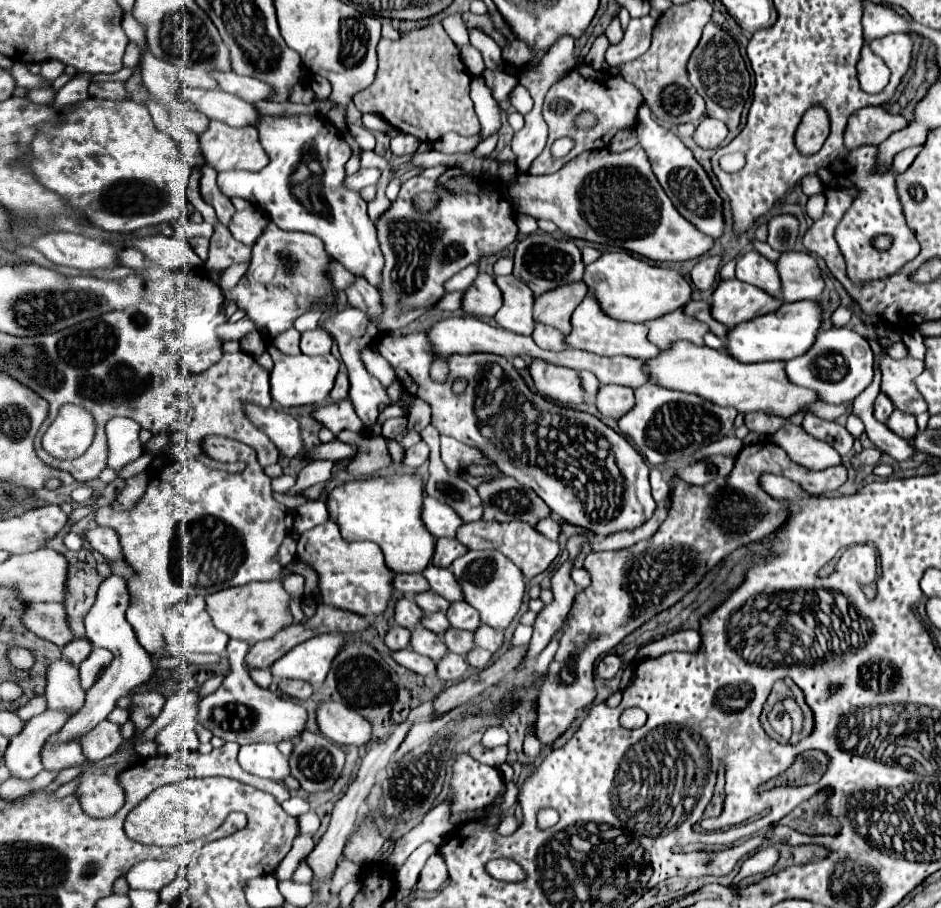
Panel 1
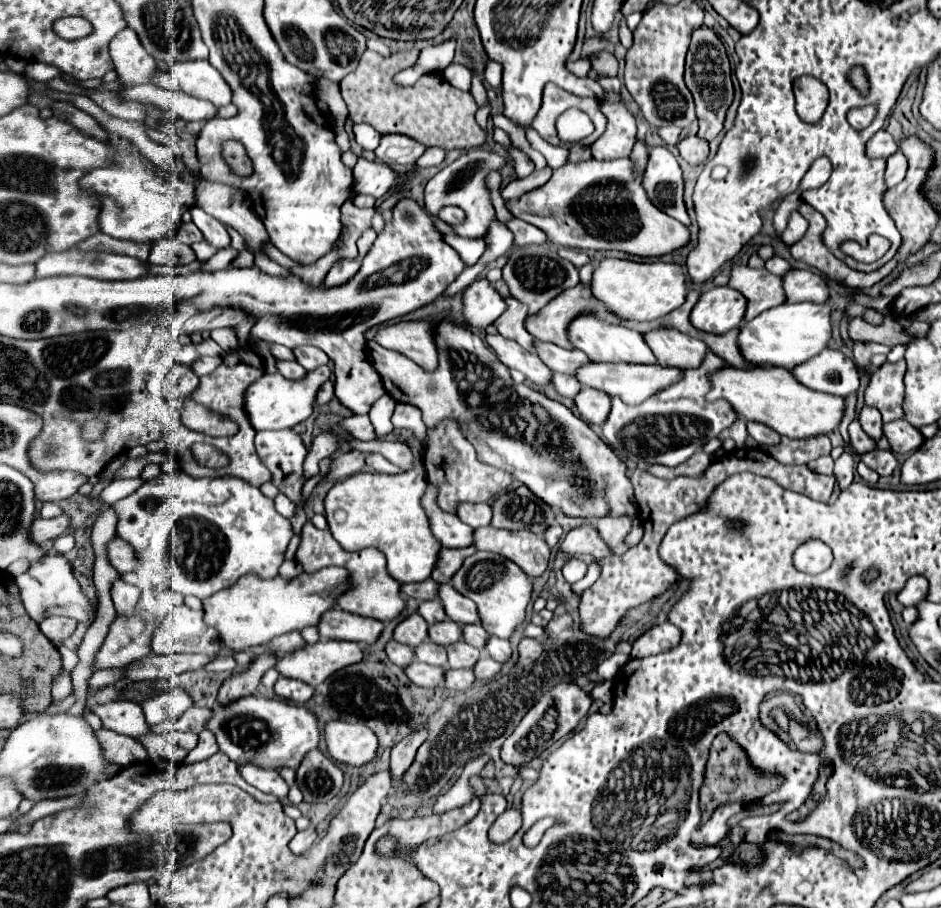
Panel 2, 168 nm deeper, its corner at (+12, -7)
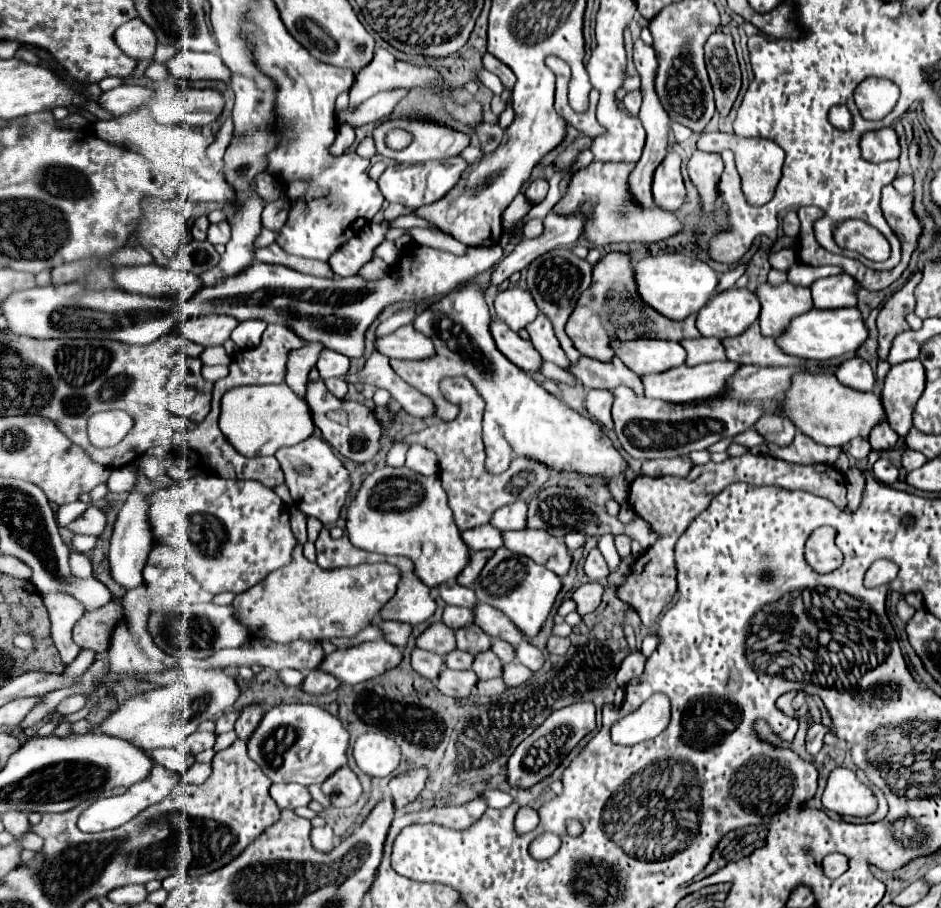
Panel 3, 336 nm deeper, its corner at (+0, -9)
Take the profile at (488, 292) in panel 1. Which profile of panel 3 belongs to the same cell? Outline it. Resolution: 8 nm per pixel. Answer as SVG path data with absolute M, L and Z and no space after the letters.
M526 290L498 292L498 296L494 300L494 308L496 308L496 318L506 322L516 332L522 330L526 324L530 324L538 314L536 304L534 304L530 292L526 292Z

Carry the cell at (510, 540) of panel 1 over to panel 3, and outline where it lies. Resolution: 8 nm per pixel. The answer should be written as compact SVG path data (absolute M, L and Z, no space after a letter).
M546 530L502 532L502 540L504 548L534 558L534 562L558 576L564 576L572 564L572 554L566 550L566 544Z

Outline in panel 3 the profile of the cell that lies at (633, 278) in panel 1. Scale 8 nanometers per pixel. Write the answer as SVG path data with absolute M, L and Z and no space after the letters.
M662 254L662 256L648 256L634 264L634 282L638 288L640 298L670 320L684 320L688 314L698 312L712 296L718 276L716 272L698 258L684 256L684 254Z

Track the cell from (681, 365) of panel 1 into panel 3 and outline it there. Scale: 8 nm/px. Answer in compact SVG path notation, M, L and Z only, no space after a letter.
M794 374L788 390L782 394L780 404L782 414L808 438L824 446L844 446L856 436L868 436L870 430L884 420L884 408L880 394L858 392L842 386L834 374Z

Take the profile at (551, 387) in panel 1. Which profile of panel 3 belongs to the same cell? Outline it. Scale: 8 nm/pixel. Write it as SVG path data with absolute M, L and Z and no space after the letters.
M492 322L490 324L490 332L492 338L498 346L498 350L510 360L514 362L518 368L522 368L528 374L540 372L542 368L542 356L538 354L538 350L532 346L530 340L520 338L514 330L510 330L504 322Z

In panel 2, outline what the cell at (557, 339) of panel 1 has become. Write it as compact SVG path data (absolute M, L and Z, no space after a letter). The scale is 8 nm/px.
M536 342L536 354L552 372L562 372L570 376L574 376L574 372L582 364L590 362L590 358L582 350L566 350L548 342Z

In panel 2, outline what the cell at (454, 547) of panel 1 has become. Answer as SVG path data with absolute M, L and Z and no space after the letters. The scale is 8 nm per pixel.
M472 546L468 548L460 548L460 550L450 550L450 548L442 548L440 550L440 558L438 558L438 566L432 572L432 578L440 584L448 584L454 576L454 572L458 572L458 568L462 566L462 560L466 560L466 556L472 556L476 550Z

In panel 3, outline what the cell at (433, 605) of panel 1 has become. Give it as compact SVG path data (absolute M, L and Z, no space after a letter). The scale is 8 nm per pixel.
M446 606L444 608L444 614L442 614L442 622L452 628L452 630L458 630L466 624L472 622L472 616L470 616L470 608L460 608L460 606Z

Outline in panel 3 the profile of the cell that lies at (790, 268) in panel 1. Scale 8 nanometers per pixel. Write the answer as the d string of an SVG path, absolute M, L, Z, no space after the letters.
M848 274L816 280L810 290L816 308L856 306L856 280Z

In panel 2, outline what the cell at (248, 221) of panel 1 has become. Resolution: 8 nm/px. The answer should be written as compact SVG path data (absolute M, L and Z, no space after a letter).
M196 206L190 208L190 214L192 214L192 222L198 226L206 242L210 242L218 250L230 246L230 236L228 236L226 226L222 226L218 220L214 220L212 216L208 216L206 212L202 212Z

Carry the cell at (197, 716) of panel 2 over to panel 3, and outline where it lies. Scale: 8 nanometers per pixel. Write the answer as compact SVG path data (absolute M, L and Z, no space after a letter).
M226 710L222 716L216 718L216 734L222 734L222 732L230 732L234 728L234 722L238 718L238 712L236 710Z

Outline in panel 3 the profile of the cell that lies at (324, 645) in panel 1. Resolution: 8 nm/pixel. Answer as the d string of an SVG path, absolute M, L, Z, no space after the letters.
M376 640L350 648L338 648L336 652L326 654L318 670L332 674L342 684L358 684L396 668L400 660L400 648L388 644L386 640Z

